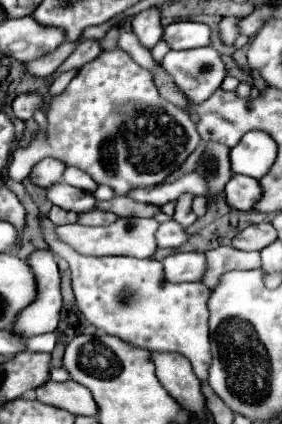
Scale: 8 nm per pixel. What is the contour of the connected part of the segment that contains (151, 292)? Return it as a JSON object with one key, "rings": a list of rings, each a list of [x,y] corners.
{"rings":[[[40,216],[40,228],[46,244],[70,264],[76,304],[90,324],[144,350],[178,352],[190,360],[194,374],[200,380],[208,378],[208,368],[212,364],[206,308],[210,288],[202,282],[166,282],[162,276],[162,262],[158,260],[140,260],[130,256],[82,256],[66,242],[58,240],[54,230],[56,224],[46,216]]]}

